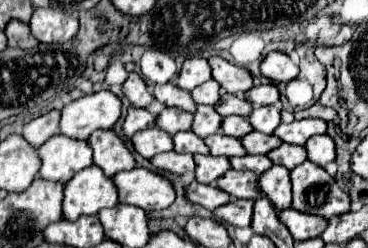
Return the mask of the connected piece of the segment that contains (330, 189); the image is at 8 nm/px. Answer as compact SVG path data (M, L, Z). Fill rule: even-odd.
M305 160L305 164L291 170L293 208L305 214L323 218L341 216L351 210L351 198L345 194L325 168Z

